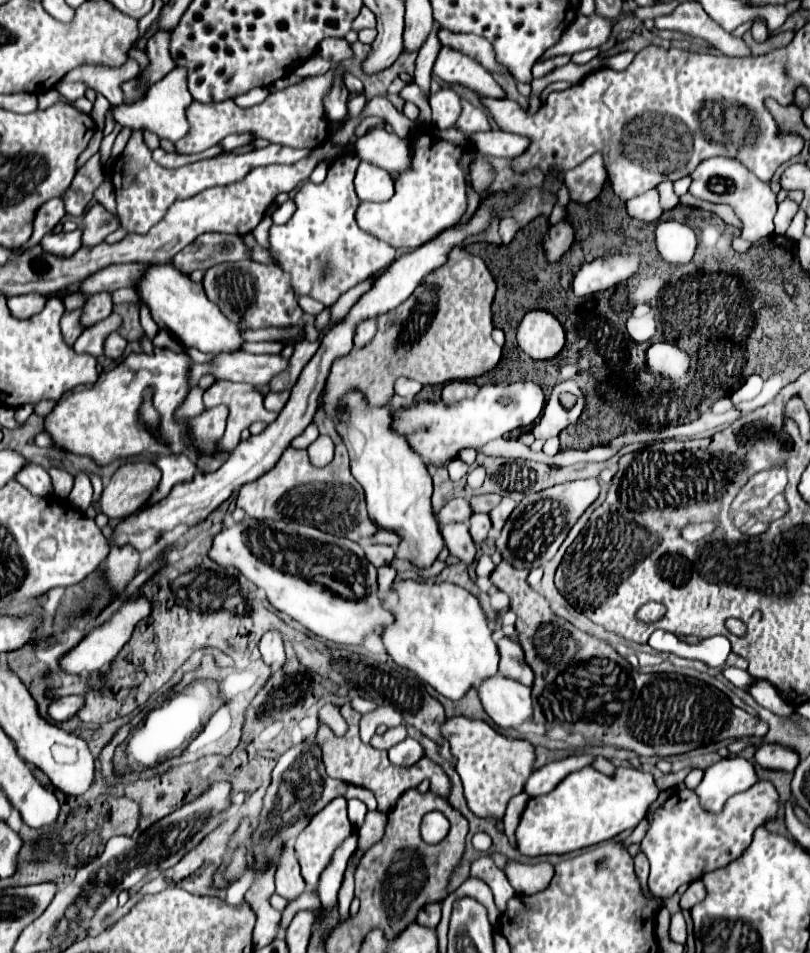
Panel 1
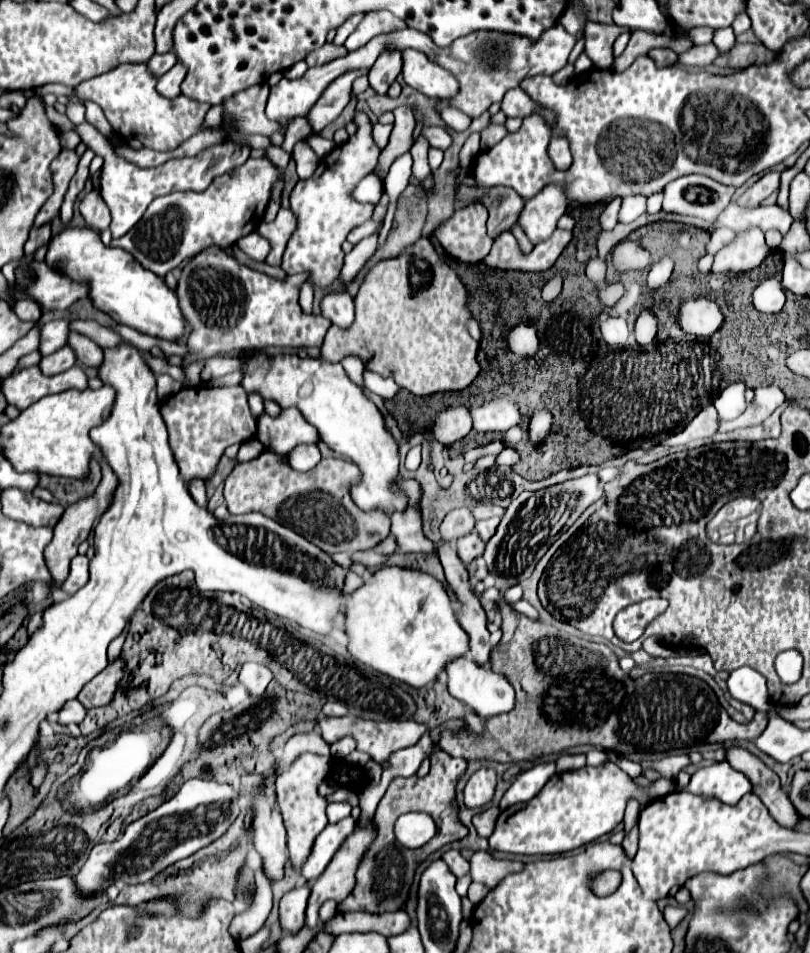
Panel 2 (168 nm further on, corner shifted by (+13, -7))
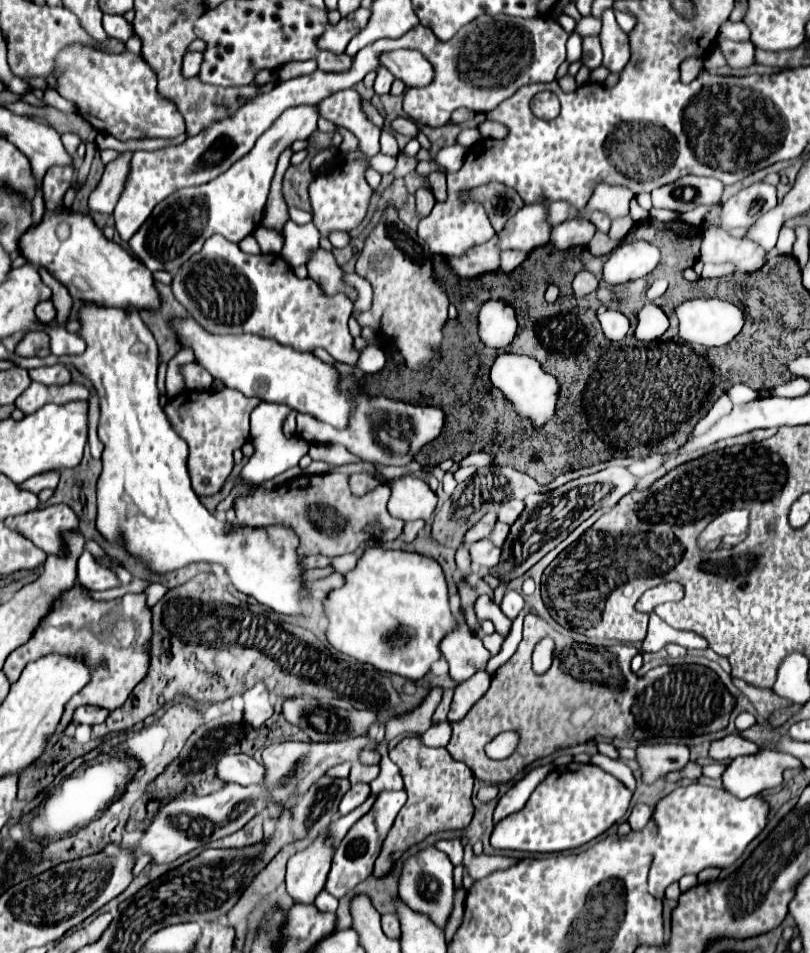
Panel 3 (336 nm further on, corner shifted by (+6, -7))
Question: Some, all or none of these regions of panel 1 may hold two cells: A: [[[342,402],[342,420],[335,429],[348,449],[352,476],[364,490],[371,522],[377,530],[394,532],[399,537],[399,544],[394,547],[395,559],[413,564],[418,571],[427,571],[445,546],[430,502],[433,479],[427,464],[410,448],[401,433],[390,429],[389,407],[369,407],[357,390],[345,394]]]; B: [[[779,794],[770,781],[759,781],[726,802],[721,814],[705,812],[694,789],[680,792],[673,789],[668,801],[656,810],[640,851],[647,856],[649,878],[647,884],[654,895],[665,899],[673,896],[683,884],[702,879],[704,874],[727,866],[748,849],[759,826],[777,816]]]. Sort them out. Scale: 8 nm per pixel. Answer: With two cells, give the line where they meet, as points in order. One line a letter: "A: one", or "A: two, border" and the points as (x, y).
A: one
B: one

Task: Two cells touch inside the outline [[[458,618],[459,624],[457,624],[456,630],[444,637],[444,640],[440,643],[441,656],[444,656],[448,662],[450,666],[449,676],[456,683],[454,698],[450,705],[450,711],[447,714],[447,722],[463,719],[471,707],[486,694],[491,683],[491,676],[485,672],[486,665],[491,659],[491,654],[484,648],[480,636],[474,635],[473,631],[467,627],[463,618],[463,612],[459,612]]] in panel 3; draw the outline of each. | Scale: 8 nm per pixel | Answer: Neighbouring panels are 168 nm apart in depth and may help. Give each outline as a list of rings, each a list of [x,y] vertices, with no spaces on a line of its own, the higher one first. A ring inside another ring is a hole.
[[[459,612],[458,618],[459,624],[457,624],[456,630],[444,637],[444,640],[440,643],[441,656],[444,656],[448,662],[450,666],[449,676],[456,683],[456,686],[463,684],[463,681],[470,679],[478,672],[485,672],[486,665],[491,659],[491,654],[484,648],[480,636],[474,635],[473,631],[465,624],[463,612]]]
[[[478,672],[475,676],[463,681],[463,684],[457,685],[454,688],[454,698],[447,714],[447,722],[463,719],[471,707],[486,694],[490,683],[491,676],[487,672]]]

